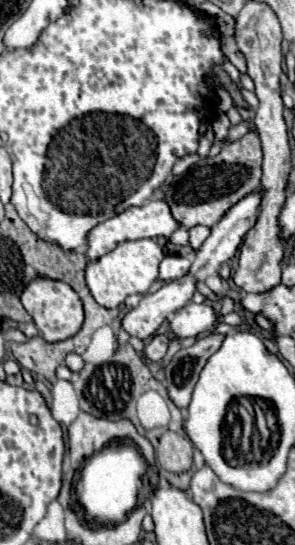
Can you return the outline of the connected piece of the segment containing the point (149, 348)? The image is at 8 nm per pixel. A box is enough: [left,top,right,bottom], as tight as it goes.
[144,334,168,362]

